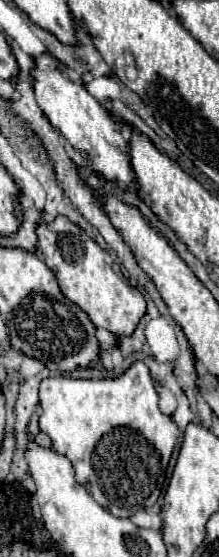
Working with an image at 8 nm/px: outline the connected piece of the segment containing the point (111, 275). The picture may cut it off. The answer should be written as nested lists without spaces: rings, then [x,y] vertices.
[[[65,216],[55,218],[51,224],[41,222],[37,228],[37,236],[37,254],[43,254],[43,260],[59,280],[65,298],[77,304],[95,326],[105,328],[115,336],[131,336],[139,320],[147,312],[147,302],[143,294],[121,274],[109,252],[105,252],[93,238],[89,238],[77,224],[73,224]]]

